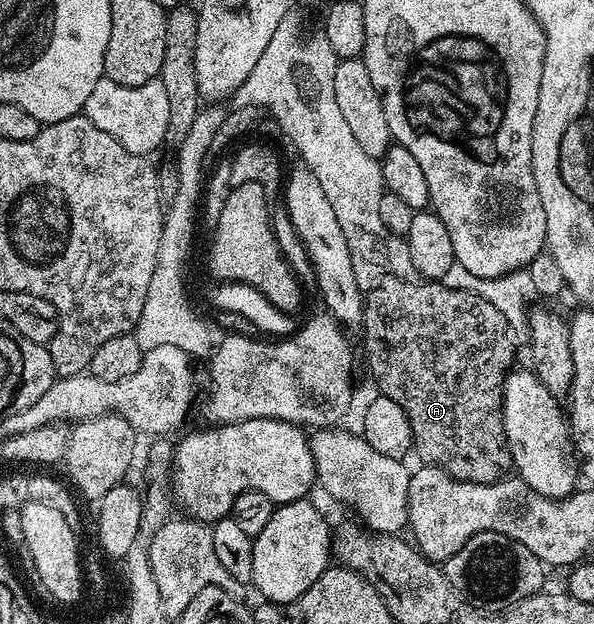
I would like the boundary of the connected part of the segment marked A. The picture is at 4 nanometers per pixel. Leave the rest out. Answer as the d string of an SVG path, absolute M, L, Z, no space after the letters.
M383 276L366 291L363 304L363 321L361 323L362 330L363 350L367 353L367 366L371 369L376 384L379 385L378 393L382 397L401 404L405 416L409 416L409 428L411 429L414 453L416 455L419 453L426 465L441 468L449 477L462 482L489 484L490 482L500 481L513 466L511 449L507 446L507 437L503 427L503 381L507 379L508 373L513 366L511 361L515 358L515 342L511 339L513 330L508 323L507 317L493 304L489 304L489 300L485 300L469 290L449 288L439 280L402 282L400 278Z

